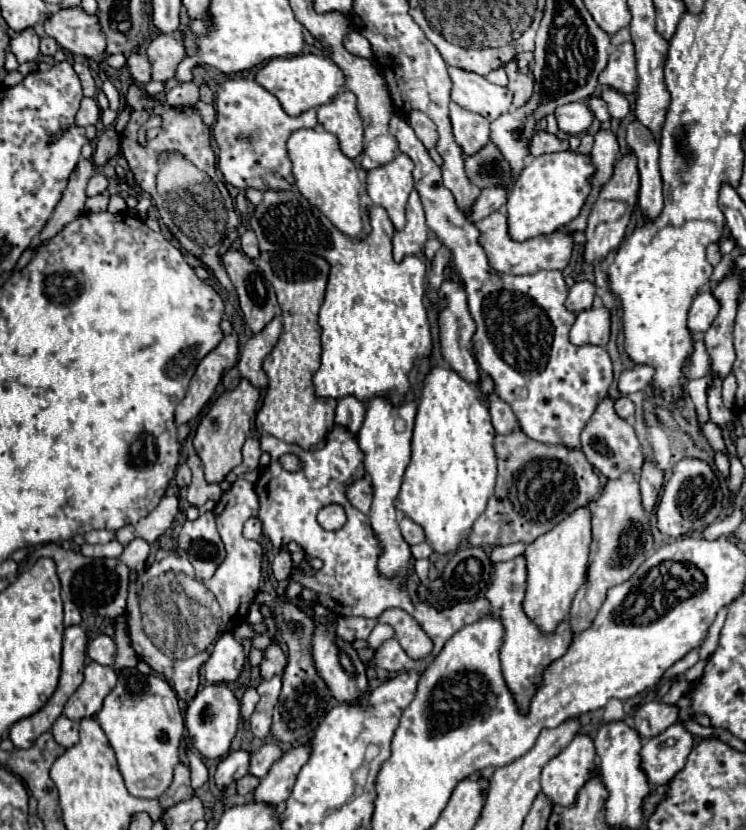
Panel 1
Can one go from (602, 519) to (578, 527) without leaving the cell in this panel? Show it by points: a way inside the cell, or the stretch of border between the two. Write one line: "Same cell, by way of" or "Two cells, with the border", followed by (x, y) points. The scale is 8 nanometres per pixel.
Two cells, with the border (571, 607), (577, 591), (584, 583), (588, 569), (588, 556), (592, 541), (592, 517), (588, 506)

